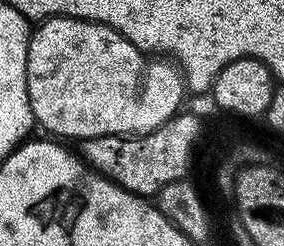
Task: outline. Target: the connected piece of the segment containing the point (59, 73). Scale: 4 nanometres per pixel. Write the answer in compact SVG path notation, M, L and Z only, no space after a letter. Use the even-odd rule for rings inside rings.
M48 16L32 31L29 58L27 59L27 81L29 82L29 102L33 106L36 125L40 129L43 127L47 131L44 133L50 134L52 137L68 136L69 139L75 140L74 142L82 142L98 136L130 136L132 138L145 136L153 130L157 130L166 120L174 118L184 107L185 81L182 71L174 63L163 58L148 58L139 49L131 47L131 43L117 30L92 20L78 20L76 16Z

